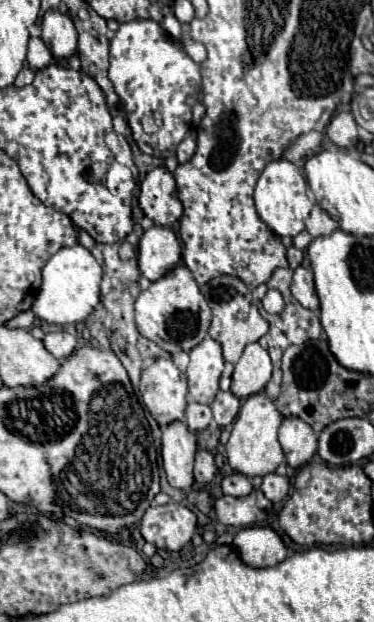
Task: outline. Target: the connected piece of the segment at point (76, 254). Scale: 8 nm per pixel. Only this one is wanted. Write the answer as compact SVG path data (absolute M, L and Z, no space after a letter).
M74 244L70 248L62 248L52 254L42 268L42 286L32 304L32 312L40 320L58 326L84 322L100 302L100 280L102 268L84 246Z

